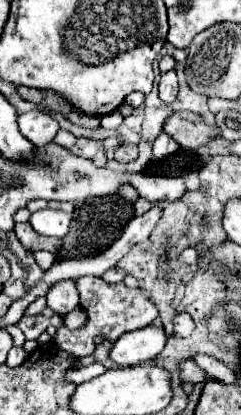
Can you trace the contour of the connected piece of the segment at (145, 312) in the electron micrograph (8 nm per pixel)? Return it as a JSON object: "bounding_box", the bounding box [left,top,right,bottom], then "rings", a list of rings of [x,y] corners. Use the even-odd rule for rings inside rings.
{"bounding_box":[55,276,157,357],"rings":[[[83,276],[77,279],[77,289],[79,289],[80,306],[85,309],[87,320],[83,327],[70,332],[64,332],[64,326],[57,329],[55,341],[63,351],[75,355],[75,357],[85,357],[95,351],[95,338],[102,336],[107,341],[117,341],[123,333],[143,329],[151,325],[157,317],[157,307],[149,297],[143,295],[141,289],[131,289],[125,283],[107,283],[101,277]]]}

